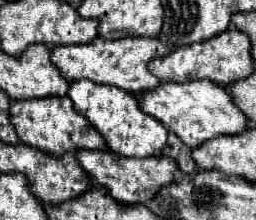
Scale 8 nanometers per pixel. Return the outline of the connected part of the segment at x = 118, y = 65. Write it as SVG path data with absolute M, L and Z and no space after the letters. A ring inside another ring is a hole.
M97 37L93 43L87 43L87 45L55 45L51 51L51 61L59 67L59 71L69 81L91 79L93 83L115 85L125 91L131 91L133 95L141 95L161 85L161 81L149 71L147 65L153 59L167 55L171 51L173 47L159 41L157 37L125 37L125 39L115 39L115 41Z

